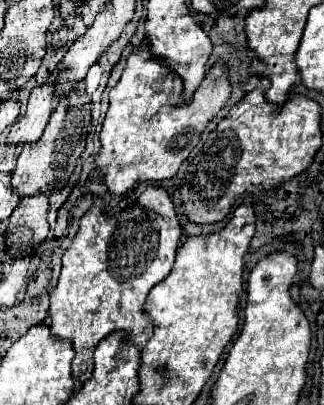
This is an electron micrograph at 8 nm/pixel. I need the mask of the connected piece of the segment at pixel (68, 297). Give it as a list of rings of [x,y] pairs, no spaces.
[[[146,187],[138,201],[122,211],[110,211],[104,207],[104,199],[96,199],[94,205],[80,221],[80,229],[72,239],[72,245],[62,257],[62,271],[58,285],[50,293],[50,333],[54,339],[68,339],[76,351],[72,361],[72,375],[86,383],[92,377],[92,357],[98,343],[112,331],[124,331],[126,341],[136,347],[144,347],[152,337],[152,321],[142,311],[150,289],[160,283],[172,269],[176,249],[180,243],[180,223],[170,195],[160,187]]]

